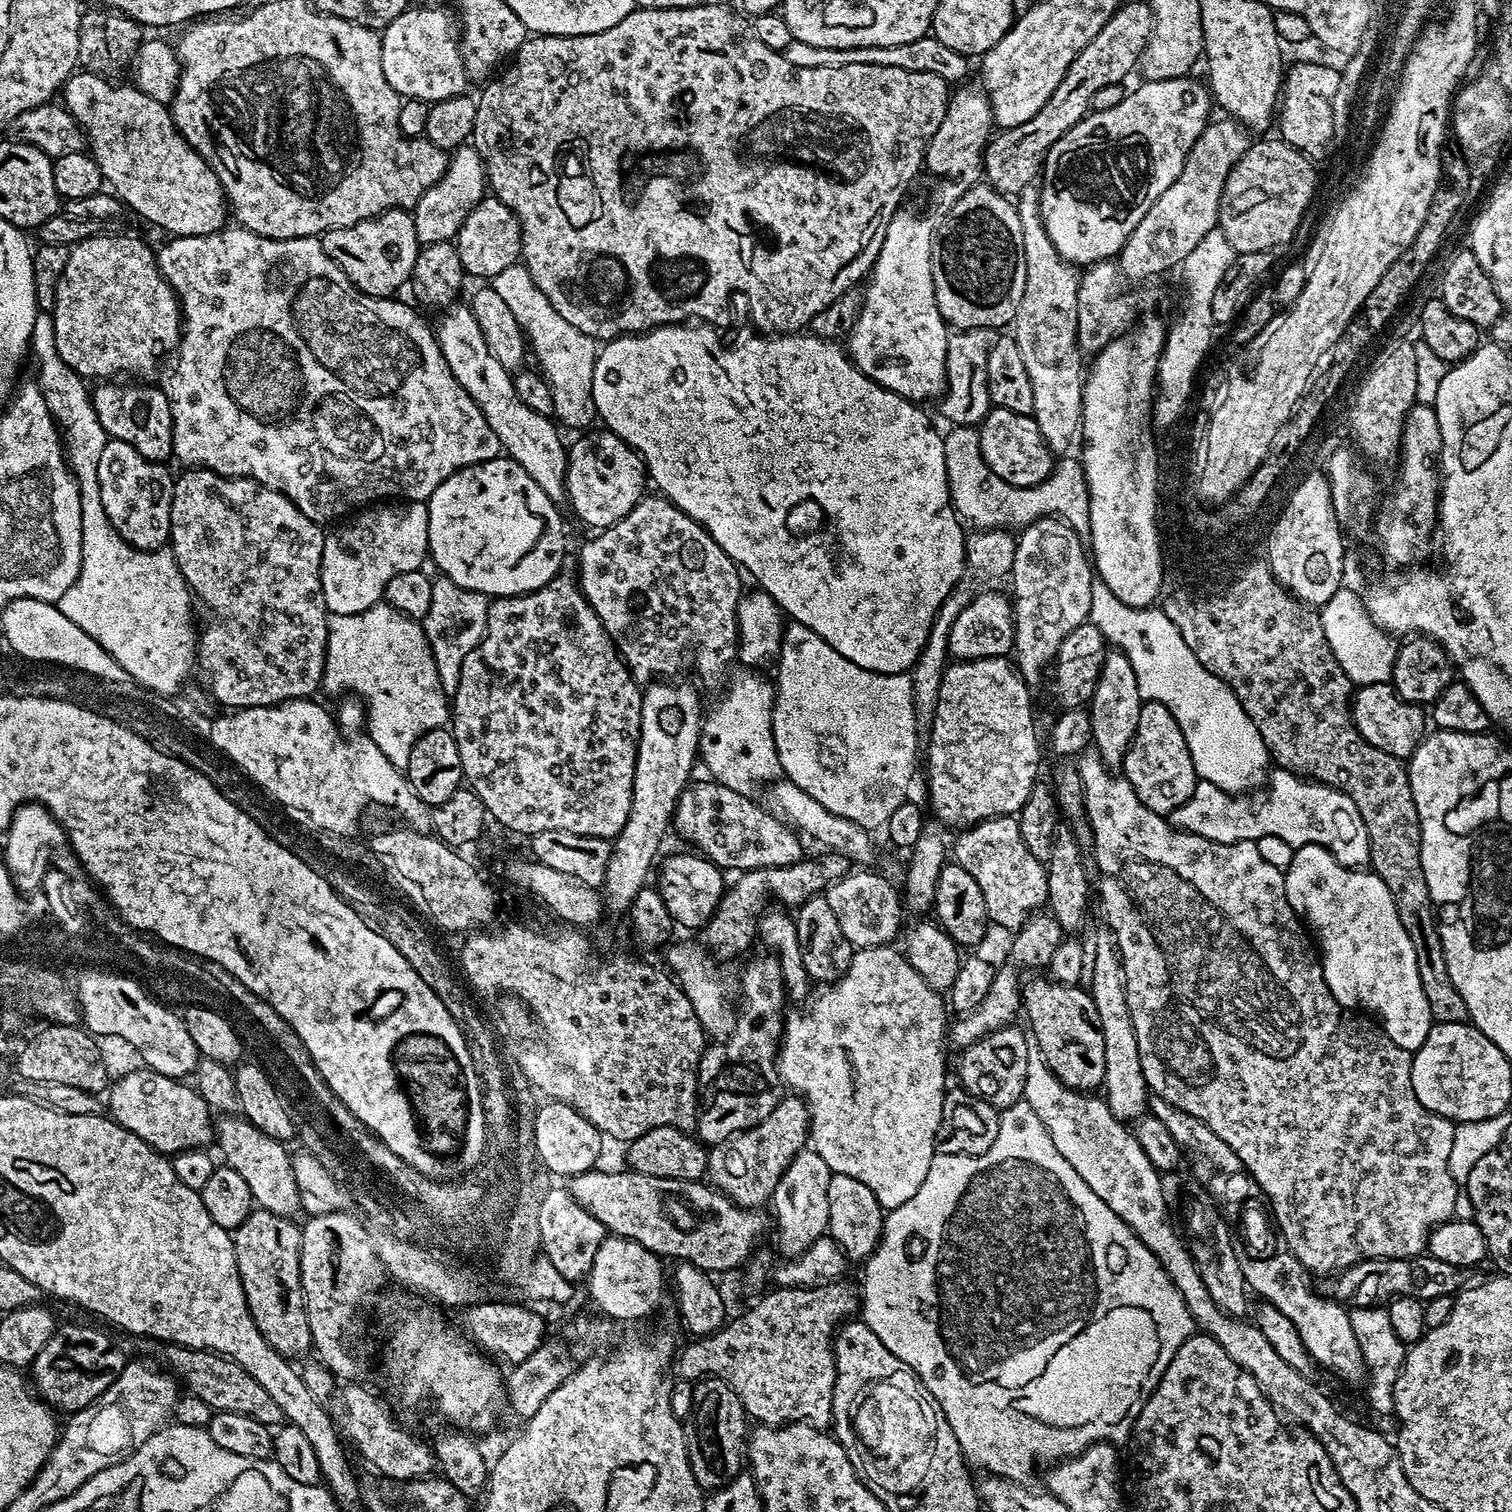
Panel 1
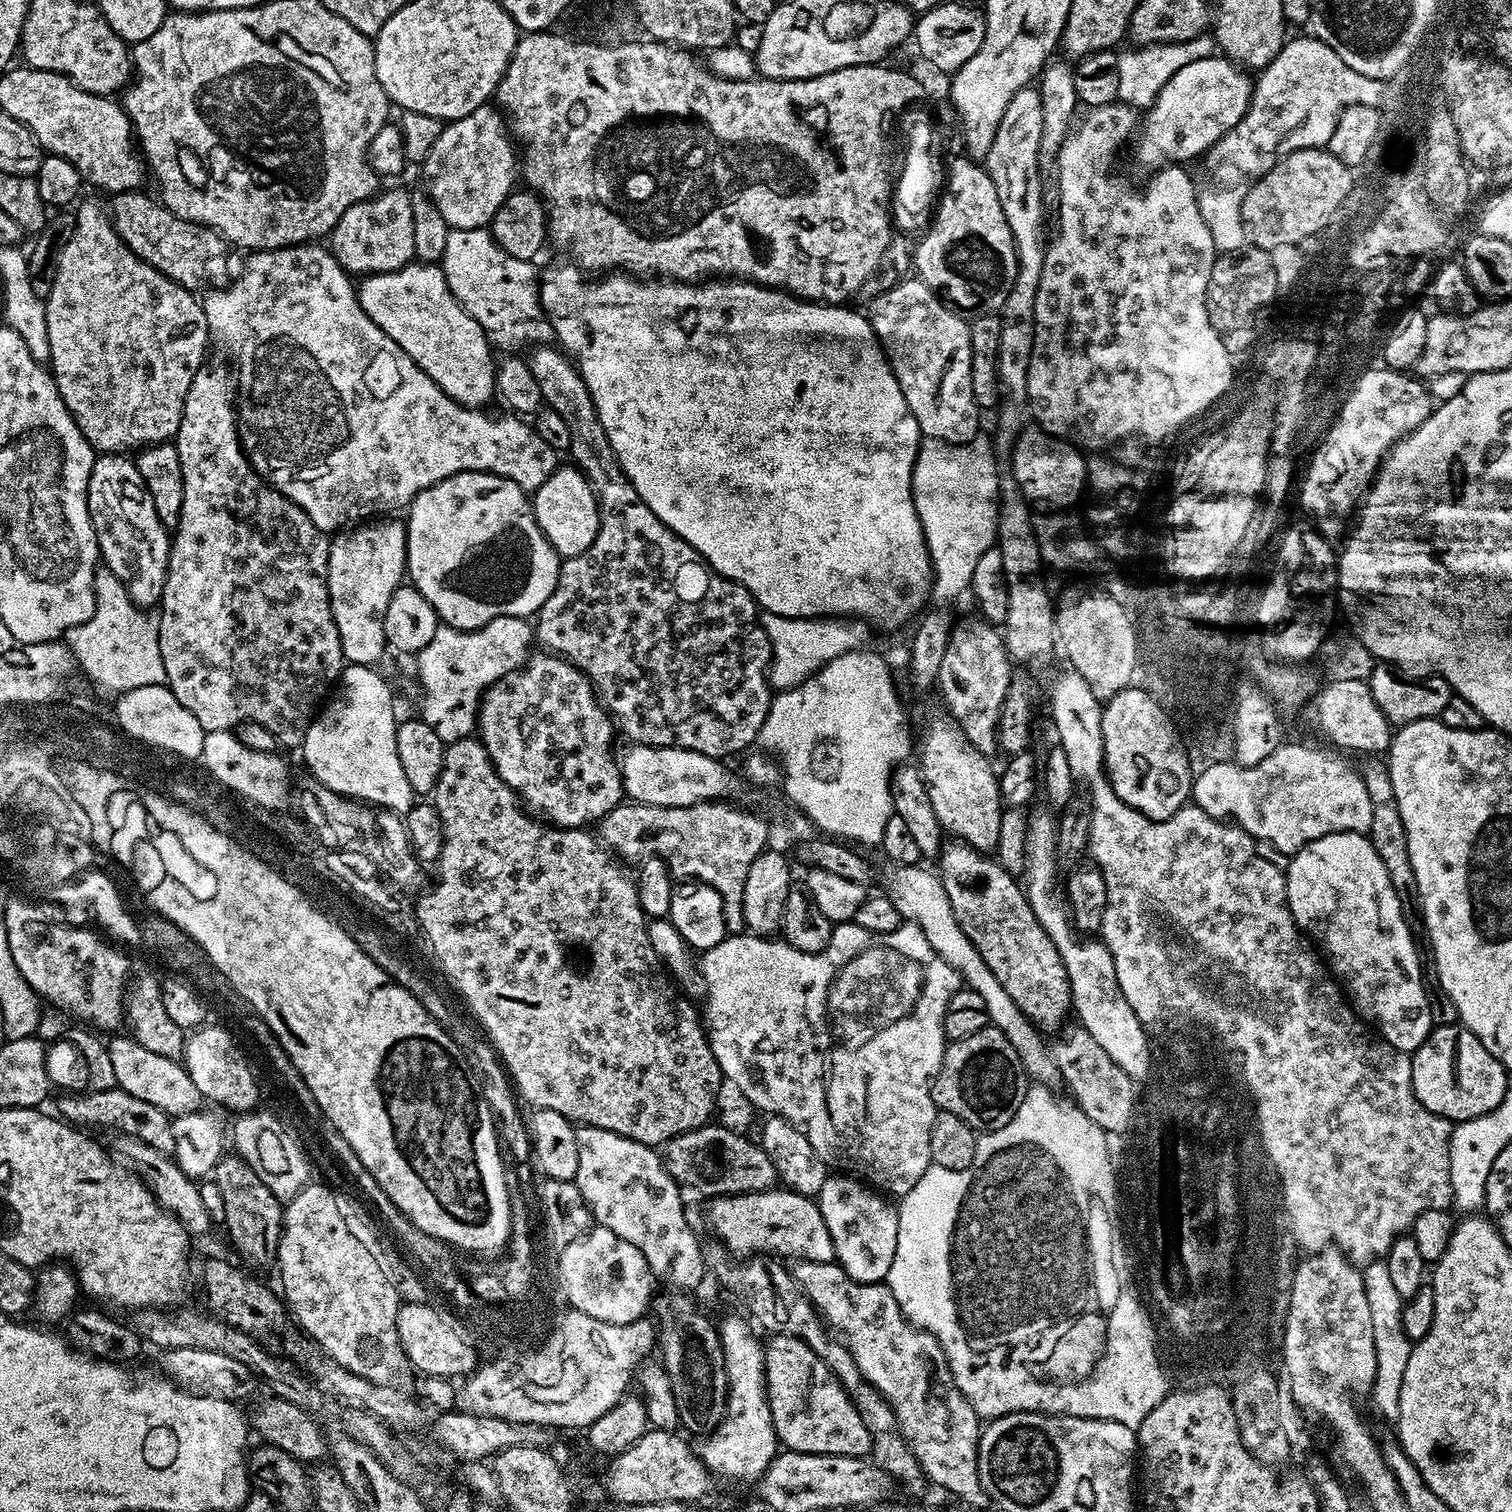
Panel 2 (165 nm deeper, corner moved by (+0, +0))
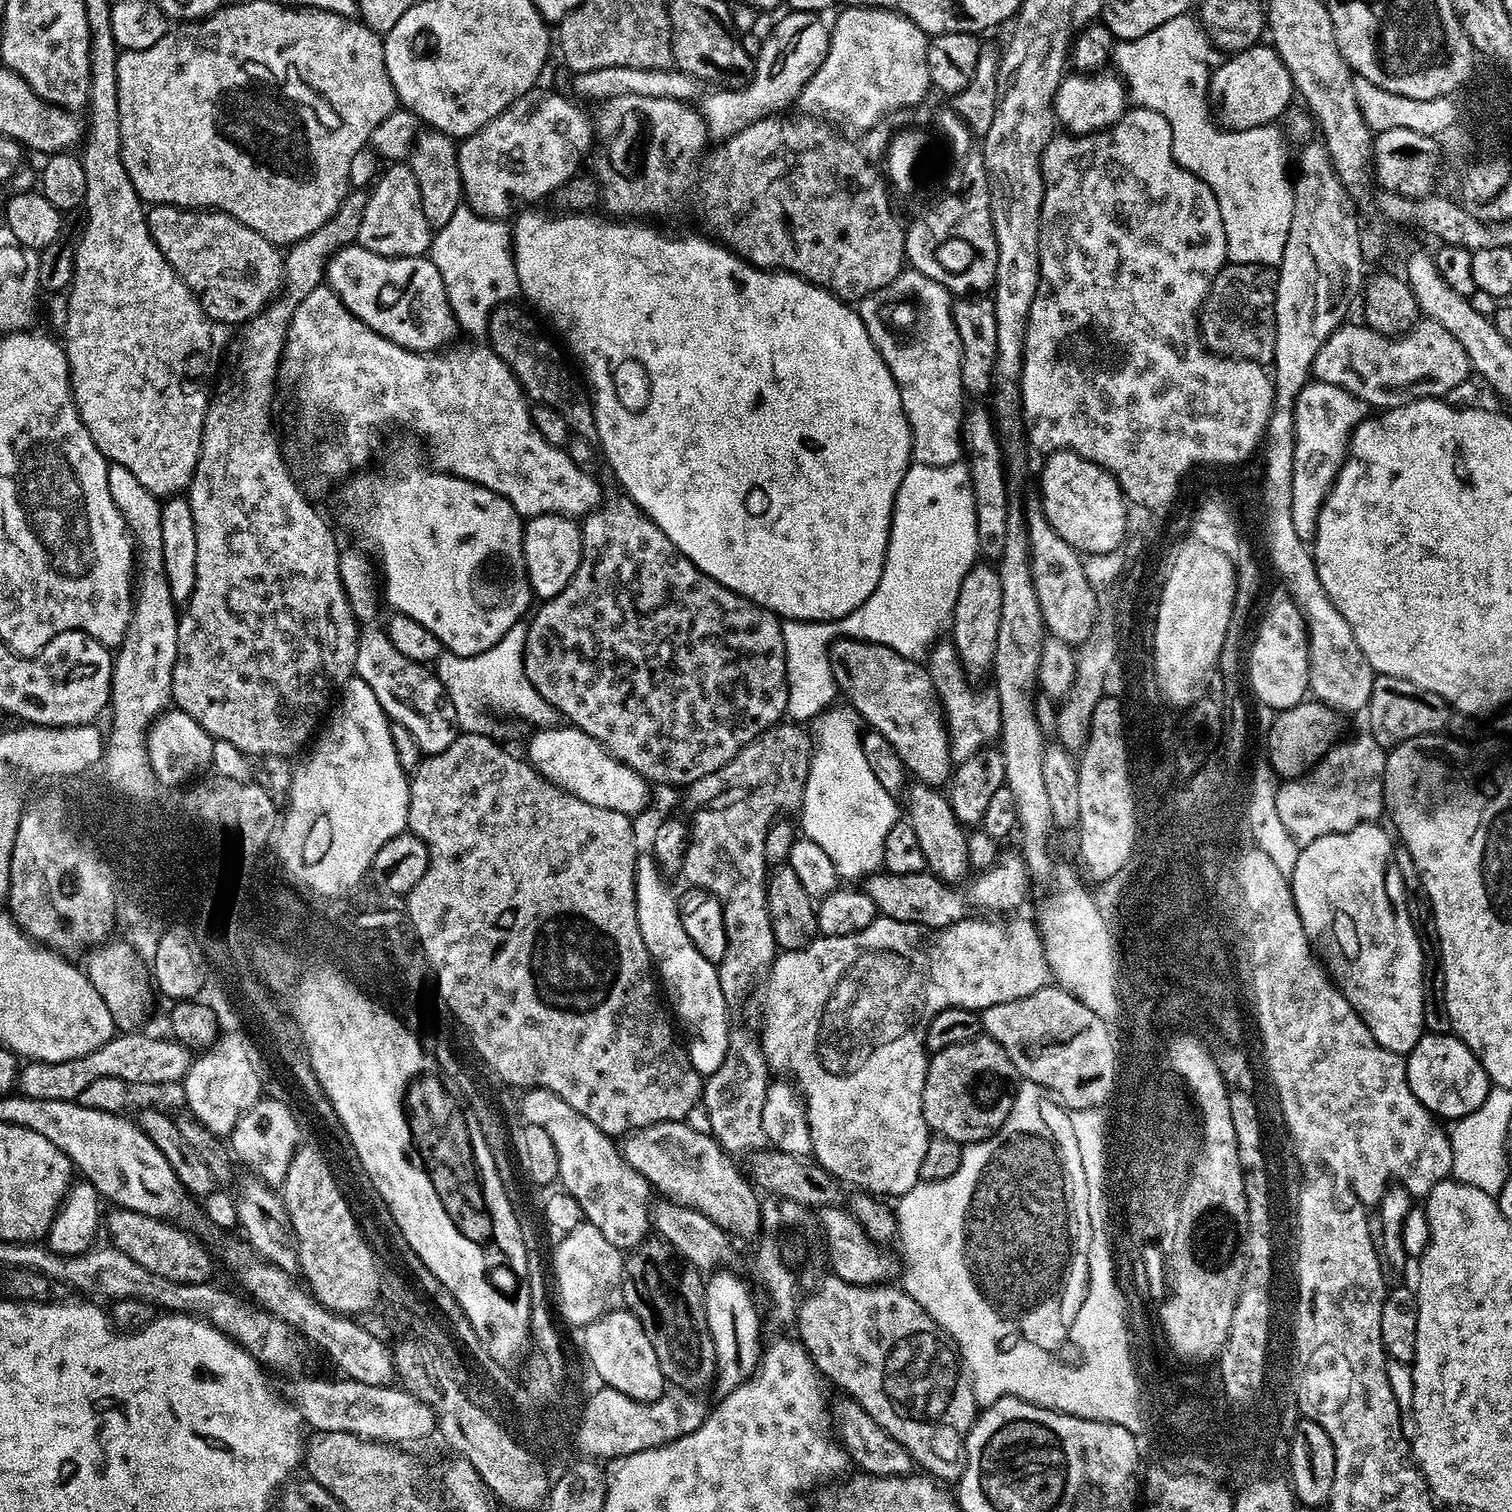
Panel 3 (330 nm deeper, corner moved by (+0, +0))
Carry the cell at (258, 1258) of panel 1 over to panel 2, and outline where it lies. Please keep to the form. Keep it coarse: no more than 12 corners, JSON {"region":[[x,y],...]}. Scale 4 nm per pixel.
{"region":[[224,1154],[214,1182],[244,1260],[273,1259],[284,1208],[259,1171]]}

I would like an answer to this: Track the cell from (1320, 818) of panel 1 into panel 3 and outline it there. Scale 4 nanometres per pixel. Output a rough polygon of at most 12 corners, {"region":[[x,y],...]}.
{"region":[[1341,739],[1283,781],[1277,808],[1300,846],[1379,821],[1386,750]]}

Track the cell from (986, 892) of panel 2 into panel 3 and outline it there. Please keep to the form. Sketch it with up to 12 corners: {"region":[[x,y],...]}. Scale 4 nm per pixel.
{"region":[[939,787],[902,796],[927,871],[969,875],[965,825]]}

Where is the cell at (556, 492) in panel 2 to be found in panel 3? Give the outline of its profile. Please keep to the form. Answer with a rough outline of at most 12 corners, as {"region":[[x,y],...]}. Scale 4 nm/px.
{"region":[[566,516],[531,517],[524,568],[533,597],[574,578],[584,533]]}

